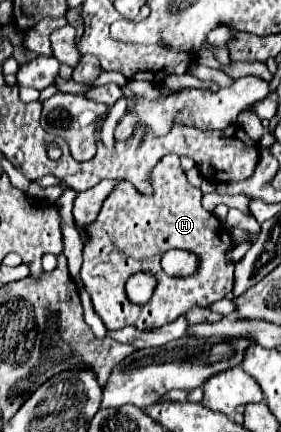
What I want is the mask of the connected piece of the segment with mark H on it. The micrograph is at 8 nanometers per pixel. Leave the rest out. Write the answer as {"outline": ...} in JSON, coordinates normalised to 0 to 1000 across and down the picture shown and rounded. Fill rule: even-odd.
{"outline":[[[591,359],[541,396],[541,428],[548,451],[512,456],[448,419],[420,424],[377,456],[349,507],[306,525],[313,558],[299,563],[285,646],[377,762],[448,752],[484,752],[491,762],[577,757],[690,706],[783,697],[826,669],[833,613],[804,604],[804,581],[826,572],[819,539],[754,493],[719,484],[719,442],[662,419],[641,363]],[[605,576],[655,576],[712,600],[690,641],[633,646],[577,627],[569,600]],[[491,627],[534,627],[562,646],[555,674],[520,706],[470,701],[441,669],[456,641]]]}

